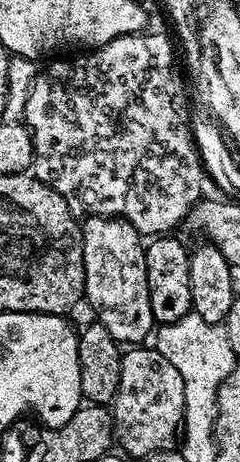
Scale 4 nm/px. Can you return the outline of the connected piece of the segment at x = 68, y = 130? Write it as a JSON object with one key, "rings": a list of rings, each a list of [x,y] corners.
{"rings":[[[129,33],[123,37],[112,39],[93,51],[83,52],[82,57],[74,57],[71,61],[51,60],[46,70],[37,74],[28,95],[24,124],[32,131],[34,138],[34,163],[32,176],[40,179],[48,187],[52,187],[66,200],[71,213],[75,215],[93,215],[95,217],[121,217],[140,235],[166,235],[178,224],[189,218],[190,210],[198,204],[202,193],[202,177],[204,170],[198,149],[194,144],[191,132],[192,111],[186,106],[186,85],[178,78],[178,69],[174,66],[174,49],[170,41],[162,33]]]}

